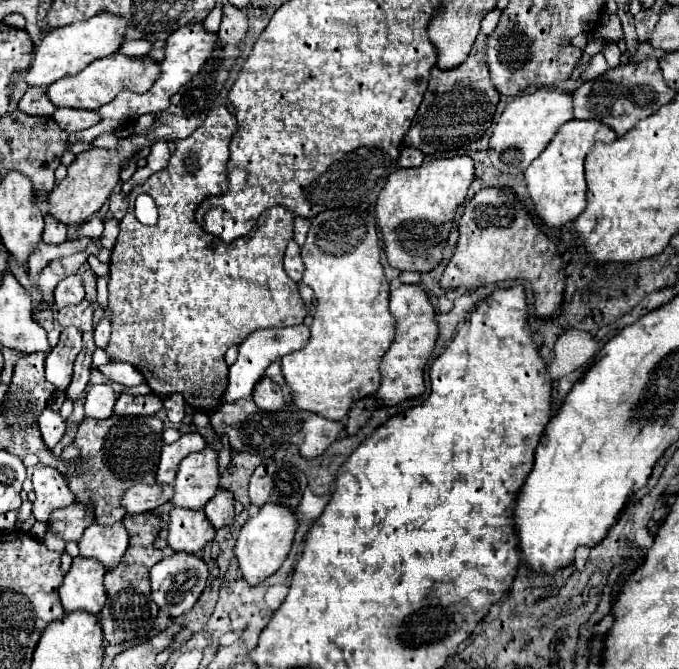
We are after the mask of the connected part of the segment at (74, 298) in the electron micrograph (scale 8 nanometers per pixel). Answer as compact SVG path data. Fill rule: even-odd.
M74 273L64 277L56 289L54 289L54 301L56 307L66 307L66 305L76 305L84 299L84 283L82 283L82 275Z

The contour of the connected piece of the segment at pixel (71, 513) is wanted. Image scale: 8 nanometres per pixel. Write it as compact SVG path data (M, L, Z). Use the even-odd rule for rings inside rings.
M72 503L68 507L52 511L48 519L48 531L58 535L60 539L68 541L80 541L82 533L88 525L94 523L94 515L84 509L80 503Z

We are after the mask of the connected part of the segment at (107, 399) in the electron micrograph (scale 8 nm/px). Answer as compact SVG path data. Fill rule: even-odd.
M92 385L86 391L86 401L84 401L86 417L108 419L112 415L114 403L116 403L116 397L110 385Z

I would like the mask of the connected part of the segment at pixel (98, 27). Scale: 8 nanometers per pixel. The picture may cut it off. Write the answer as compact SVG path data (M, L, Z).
M96 15L80 23L72 23L66 27L58 27L52 33L48 33L40 45L36 47L36 55L32 61L32 67L26 69L26 85L50 85L58 81L62 75L78 73L82 67L92 63L94 59L102 59L104 55L112 55L122 45L122 35L126 33L126 23L118 19L116 15Z

